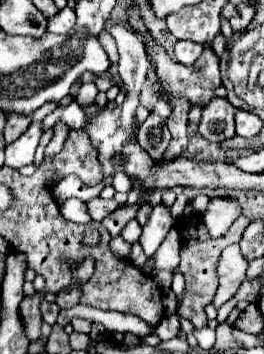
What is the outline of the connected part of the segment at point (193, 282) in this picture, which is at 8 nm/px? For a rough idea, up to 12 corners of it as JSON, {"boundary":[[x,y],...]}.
{"boundary":[[194,215],[178,223],[180,273],[186,279],[178,317],[204,329],[204,305],[218,289],[216,263],[248,227],[238,217],[210,239]]}

